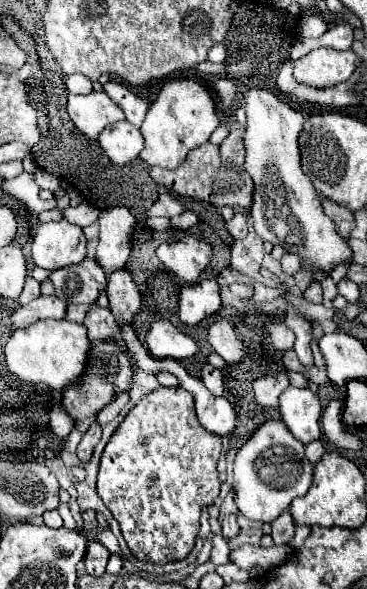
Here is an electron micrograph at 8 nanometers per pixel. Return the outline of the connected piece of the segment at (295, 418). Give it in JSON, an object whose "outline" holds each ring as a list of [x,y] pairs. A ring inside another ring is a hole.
{"outline":[[[288,387],[280,399],[280,417],[286,423],[286,427],[294,433],[296,439],[300,439],[304,445],[320,437],[320,401],[310,389],[296,389]]]}

